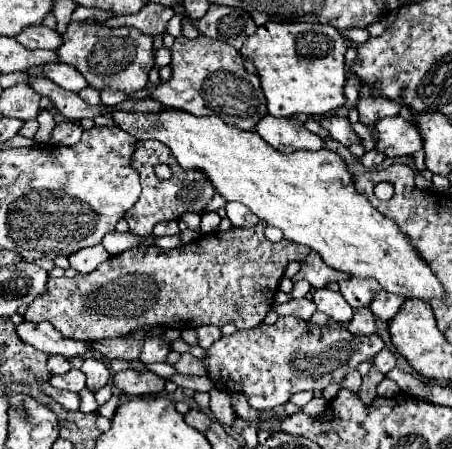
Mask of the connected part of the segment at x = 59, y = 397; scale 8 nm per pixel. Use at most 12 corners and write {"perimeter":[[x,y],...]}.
{"perimeter":[[49,382],[40,383],[40,390],[70,411],[78,411],[78,393],[60,391]]}

